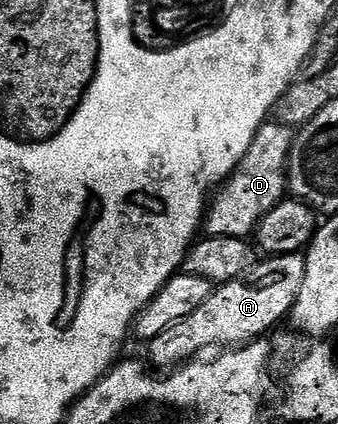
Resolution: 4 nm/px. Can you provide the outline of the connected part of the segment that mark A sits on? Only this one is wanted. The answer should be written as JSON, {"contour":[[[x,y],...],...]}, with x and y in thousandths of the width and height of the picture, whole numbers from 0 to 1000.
{"contour":[[[896,599],[772,608],[734,637],[692,653],[692,663],[648,670],[627,696],[609,700],[609,710],[598,710],[598,719],[586,719],[574,738],[562,738],[562,748],[527,757],[527,767],[503,767],[503,776],[447,800],[432,814],[441,842],[473,870],[509,870],[547,851],[577,849],[589,840],[580,835],[612,818],[686,823],[790,792],[790,781],[814,762],[828,762],[837,752],[843,759],[855,750],[882,700],[882,682],[893,682],[902,644]]]}

